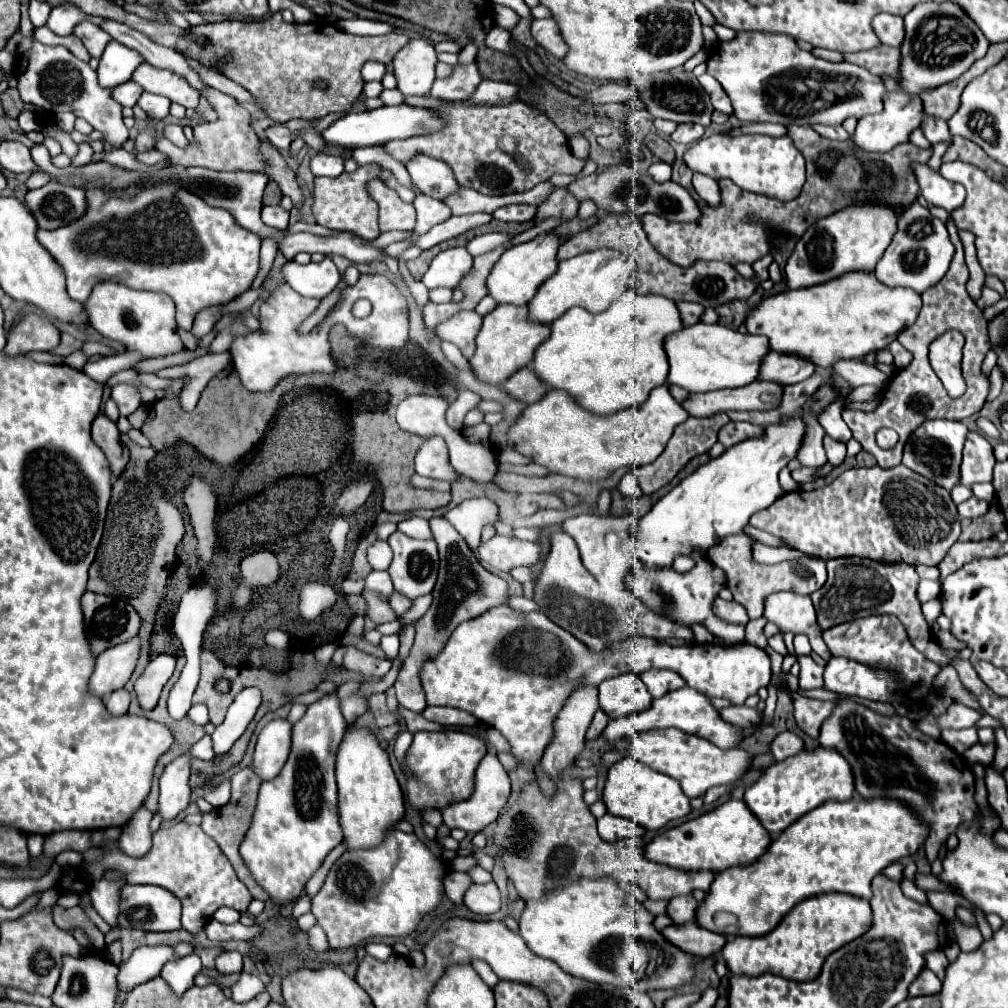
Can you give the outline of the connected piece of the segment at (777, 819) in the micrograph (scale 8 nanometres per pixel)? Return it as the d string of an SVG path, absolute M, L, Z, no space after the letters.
M818 747L814 751L804 749L804 753L788 757L786 761L772 763L762 777L746 789L744 803L770 833L770 837L778 837L788 825L792 825L804 813L820 807L824 801L848 801L852 795L854 785L848 761L842 761L834 749Z

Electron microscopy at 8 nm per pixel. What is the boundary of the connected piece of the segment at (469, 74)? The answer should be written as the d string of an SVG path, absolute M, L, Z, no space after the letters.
M474 63L464 67L454 67L454 73L448 79L436 79L430 91L432 99L442 101L462 101L466 99L482 81L478 69Z

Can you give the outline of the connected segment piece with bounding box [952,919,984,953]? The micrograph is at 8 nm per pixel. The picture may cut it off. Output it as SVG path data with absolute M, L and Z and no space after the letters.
M954 919L952 925L954 925L954 931L956 931L956 941L958 941L958 945L964 953L972 953L982 945L984 939L982 939L978 927L966 927L958 919Z

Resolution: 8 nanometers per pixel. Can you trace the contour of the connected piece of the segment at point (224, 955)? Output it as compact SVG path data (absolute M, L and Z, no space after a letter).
M222 951L216 957L216 971L222 975L240 973L242 971L242 955L238 951Z

